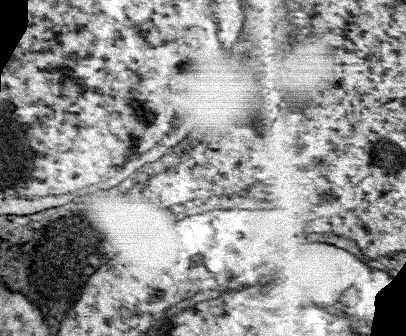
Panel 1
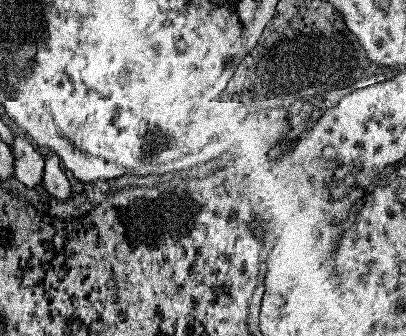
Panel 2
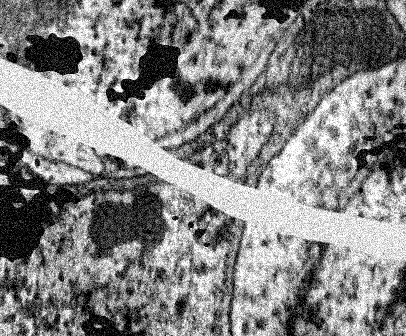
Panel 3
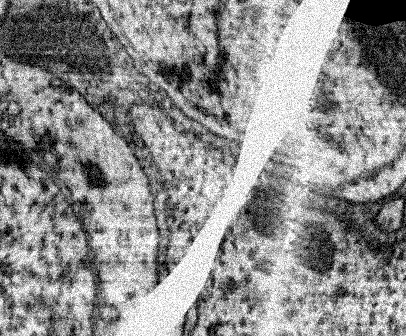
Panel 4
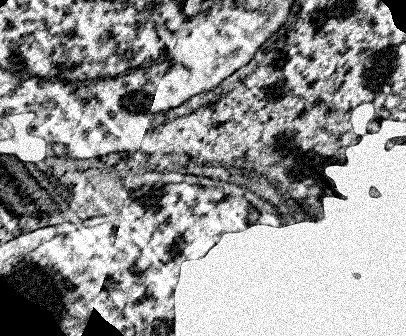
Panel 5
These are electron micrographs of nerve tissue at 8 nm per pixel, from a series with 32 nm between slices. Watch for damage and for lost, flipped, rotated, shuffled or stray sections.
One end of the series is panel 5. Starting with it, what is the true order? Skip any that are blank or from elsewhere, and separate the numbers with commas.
5, 4, 1, 3, 2

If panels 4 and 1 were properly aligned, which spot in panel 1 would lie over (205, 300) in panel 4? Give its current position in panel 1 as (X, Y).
(332, 226)

